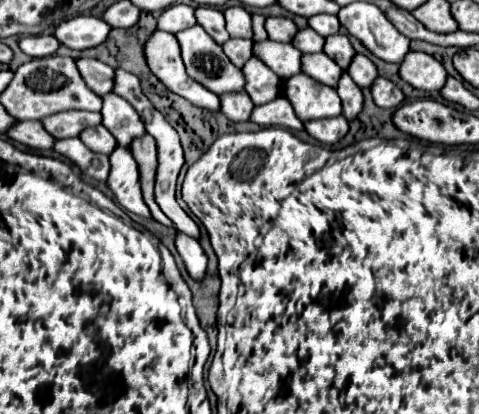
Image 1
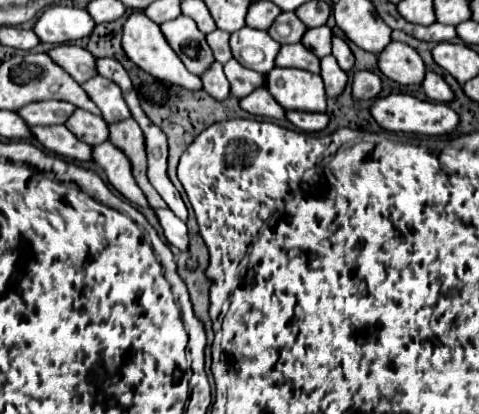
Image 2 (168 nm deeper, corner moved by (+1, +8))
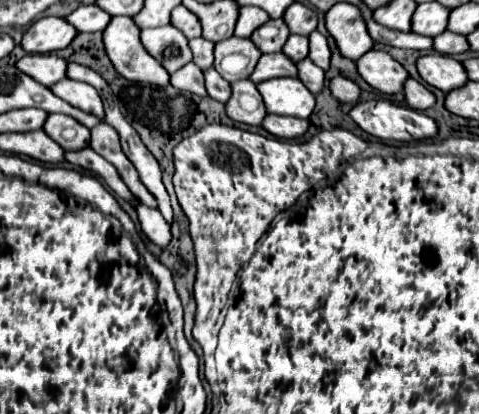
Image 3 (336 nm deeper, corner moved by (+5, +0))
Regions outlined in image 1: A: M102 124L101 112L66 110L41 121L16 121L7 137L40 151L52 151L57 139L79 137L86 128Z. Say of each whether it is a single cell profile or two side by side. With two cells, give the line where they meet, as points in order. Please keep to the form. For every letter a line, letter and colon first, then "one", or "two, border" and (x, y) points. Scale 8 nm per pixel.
A: two, border (41, 120), (42, 125), (56, 139)

